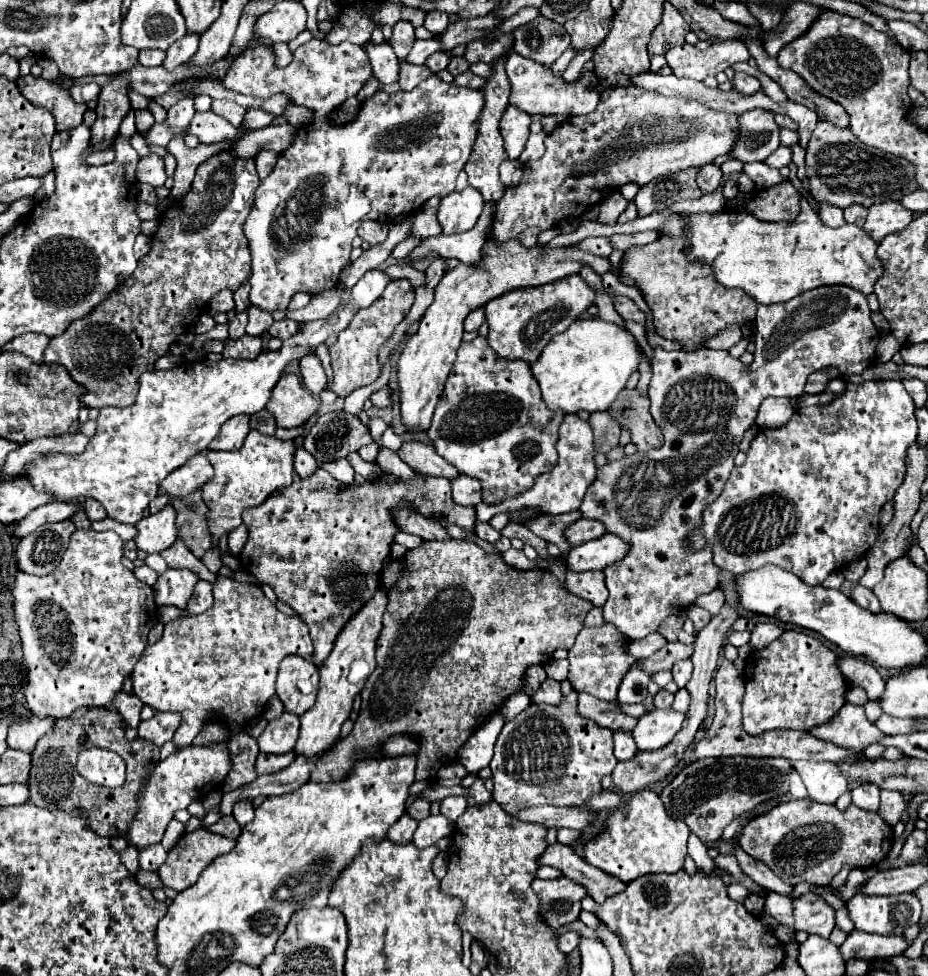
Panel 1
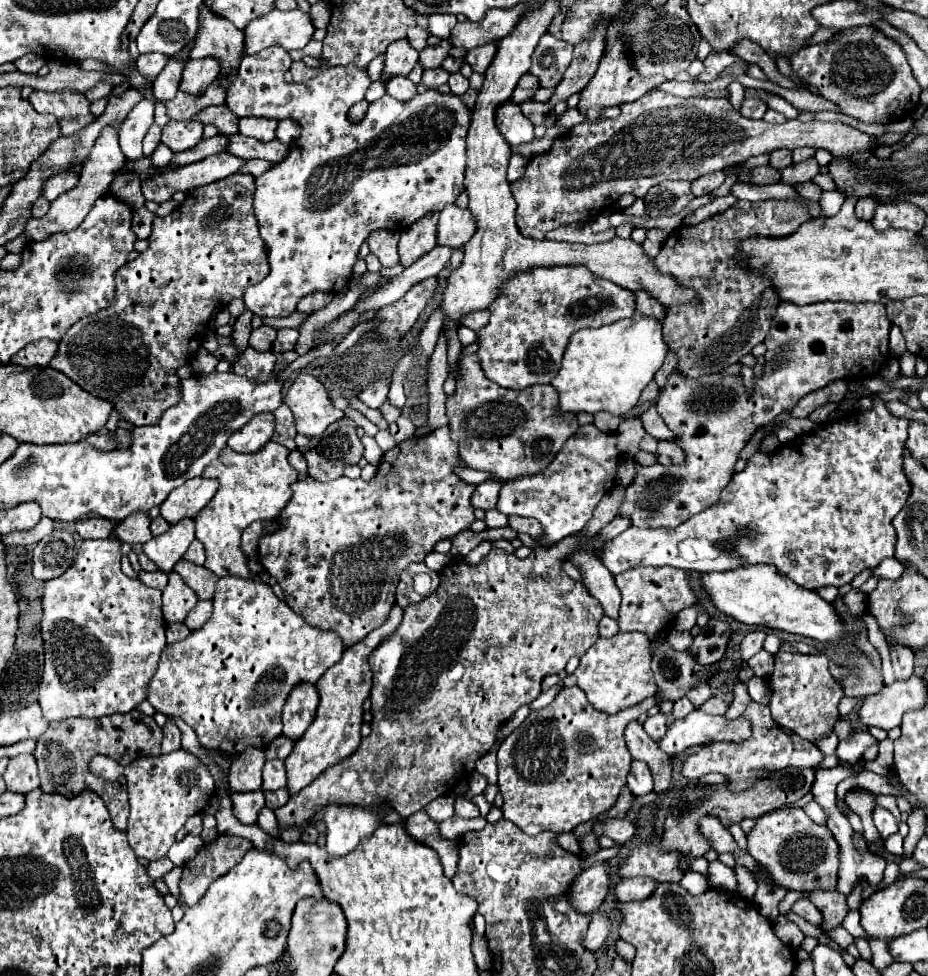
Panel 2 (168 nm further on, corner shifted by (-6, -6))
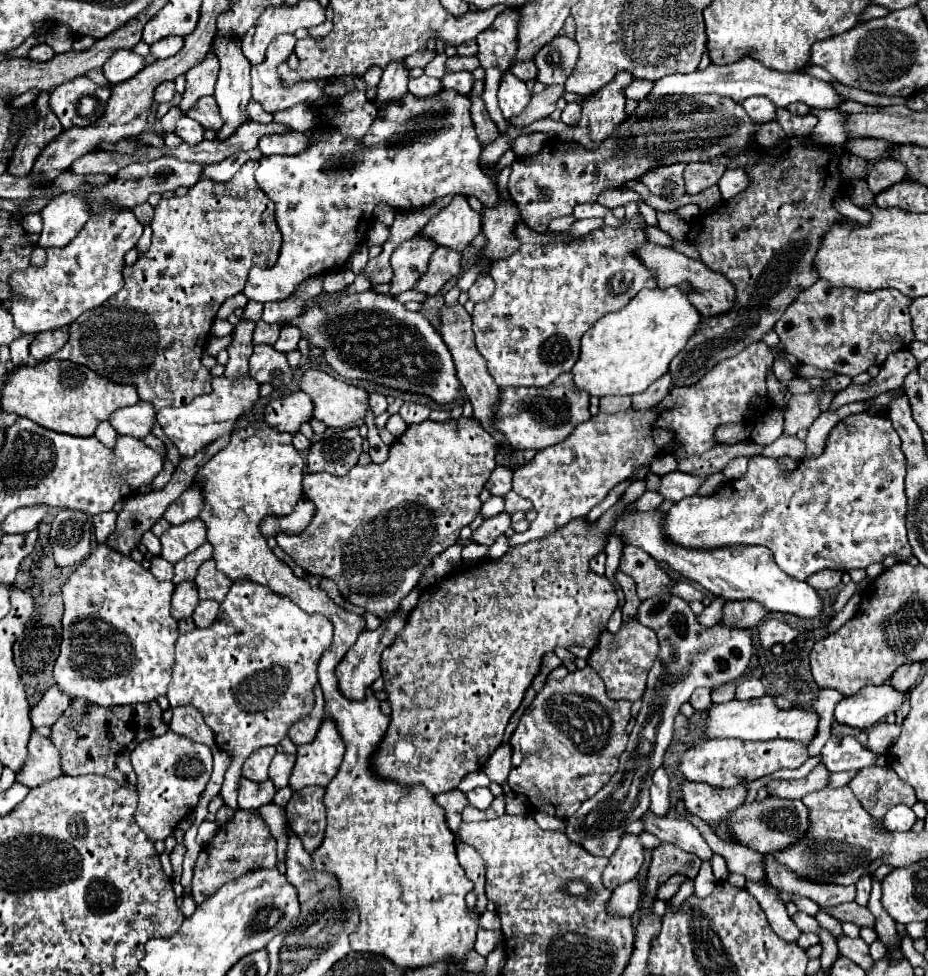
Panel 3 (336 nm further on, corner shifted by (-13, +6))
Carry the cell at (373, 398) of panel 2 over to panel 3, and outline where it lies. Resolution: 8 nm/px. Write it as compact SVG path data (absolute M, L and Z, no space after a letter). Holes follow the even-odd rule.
M371 392L369 394L369 406L371 406L371 410L377 416L377 414L381 414L381 412L387 410L387 398L381 392Z

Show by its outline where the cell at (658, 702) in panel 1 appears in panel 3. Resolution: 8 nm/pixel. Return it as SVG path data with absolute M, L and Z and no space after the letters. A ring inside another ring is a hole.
M699 688L691 694L689 698L689 704L695 708L695 710L705 710L709 704L711 704L711 696L709 696L709 690L707 688Z

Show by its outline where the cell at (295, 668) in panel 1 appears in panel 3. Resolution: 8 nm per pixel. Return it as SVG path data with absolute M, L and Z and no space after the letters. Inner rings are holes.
M319 684L313 688L313 694L315 694L313 710L307 716L303 716L301 720L293 722L291 728L289 728L289 738L297 746L299 744L307 744L307 742L311 742L315 738L317 728L319 728L319 724L323 720L323 714L325 714L325 696L323 696L323 690L321 690Z

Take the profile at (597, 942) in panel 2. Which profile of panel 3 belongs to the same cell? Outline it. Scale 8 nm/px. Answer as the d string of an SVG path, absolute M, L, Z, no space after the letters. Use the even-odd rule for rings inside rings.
M637 878L617 886L607 902L607 912L609 916L619 916L619 918L629 918L637 910L641 890Z

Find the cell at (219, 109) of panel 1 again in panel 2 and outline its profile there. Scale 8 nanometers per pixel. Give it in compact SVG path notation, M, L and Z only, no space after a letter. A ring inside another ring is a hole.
M226 104L222 106L208 106L204 110L200 110L196 116L192 116L194 122L200 124L212 124L218 128L218 134L222 136L232 136L238 132L238 118L228 110Z

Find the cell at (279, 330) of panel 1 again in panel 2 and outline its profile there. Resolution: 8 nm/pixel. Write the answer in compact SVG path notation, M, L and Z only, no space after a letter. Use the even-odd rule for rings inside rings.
M290 328L290 330L278 330L278 338L274 340L274 346L272 346L272 352L276 354L284 354L288 350L294 350L296 346L296 340L298 340L298 330Z

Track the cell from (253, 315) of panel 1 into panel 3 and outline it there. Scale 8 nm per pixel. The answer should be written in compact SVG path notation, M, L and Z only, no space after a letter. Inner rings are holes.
M259 320L253 332L253 344L275 344L279 332L281 332L281 324L267 324Z

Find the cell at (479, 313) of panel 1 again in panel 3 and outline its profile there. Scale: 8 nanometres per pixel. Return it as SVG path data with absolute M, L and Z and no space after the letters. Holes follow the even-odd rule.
M487 276L487 278L477 278L477 282L469 288L467 294L469 294L471 302L479 304L479 302L487 302L493 296L493 290L495 290L493 280L491 280L491 276Z

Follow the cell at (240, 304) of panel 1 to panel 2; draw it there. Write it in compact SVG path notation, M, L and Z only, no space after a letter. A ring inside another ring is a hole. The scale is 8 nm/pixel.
M246 310L242 316L236 318L234 322L234 332L232 332L232 346L236 348L236 352L244 352L248 348L248 338L250 338L250 332L252 332L252 326L250 326L250 320L252 320L252 312Z

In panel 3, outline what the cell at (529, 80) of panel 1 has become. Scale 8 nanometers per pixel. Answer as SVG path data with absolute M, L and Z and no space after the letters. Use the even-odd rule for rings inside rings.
M533 60L517 62L517 64L511 68L511 72L513 72L517 78L521 78L523 82L527 82L527 80L535 80L535 76L537 76L537 66L533 64Z

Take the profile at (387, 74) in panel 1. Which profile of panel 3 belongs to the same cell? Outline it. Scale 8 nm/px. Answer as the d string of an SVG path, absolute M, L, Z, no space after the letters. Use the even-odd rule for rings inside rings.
M419 76L419 78L409 78L409 92L415 96L431 96L441 90L441 80L429 78L429 76Z

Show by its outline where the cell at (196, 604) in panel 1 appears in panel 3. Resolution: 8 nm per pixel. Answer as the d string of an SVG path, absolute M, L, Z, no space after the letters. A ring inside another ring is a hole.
M201 600L193 612L193 620L197 628L207 628L209 624L213 624L213 618L217 616L219 610L219 602L217 600Z

